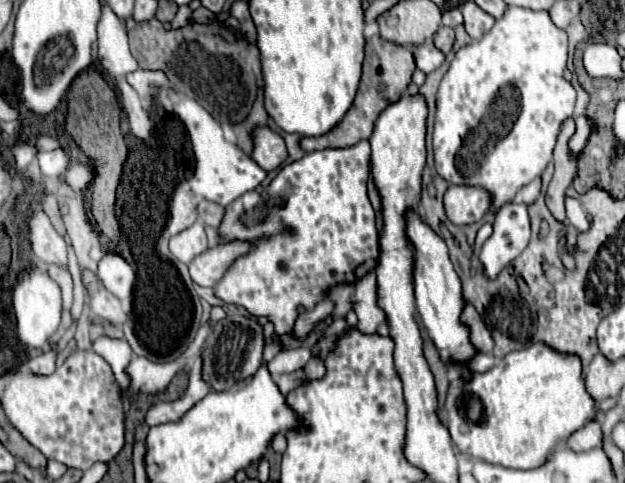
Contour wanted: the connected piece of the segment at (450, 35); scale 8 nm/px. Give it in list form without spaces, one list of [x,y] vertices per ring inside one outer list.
[[[441,25],[439,31],[437,31],[435,37],[433,37],[433,43],[437,45],[437,49],[441,49],[441,51],[449,51],[451,45],[453,45],[453,39],[455,39],[455,31],[453,31],[451,27]]]

